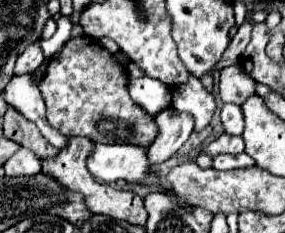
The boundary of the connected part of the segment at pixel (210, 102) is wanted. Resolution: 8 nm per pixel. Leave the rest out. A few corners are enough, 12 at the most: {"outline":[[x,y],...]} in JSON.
{"outline":[[194,76],[174,90],[172,106],[204,130],[216,110],[214,96]]}

